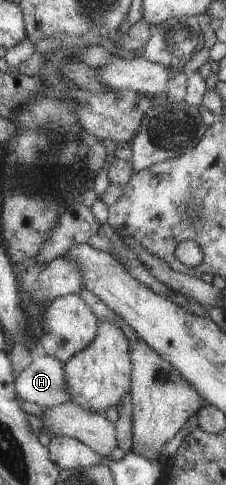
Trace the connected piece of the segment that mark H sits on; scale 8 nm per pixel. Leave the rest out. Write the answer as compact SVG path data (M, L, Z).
M37 357L16 378L17 397L37 403L40 409L70 401L65 389L64 364L55 357Z

